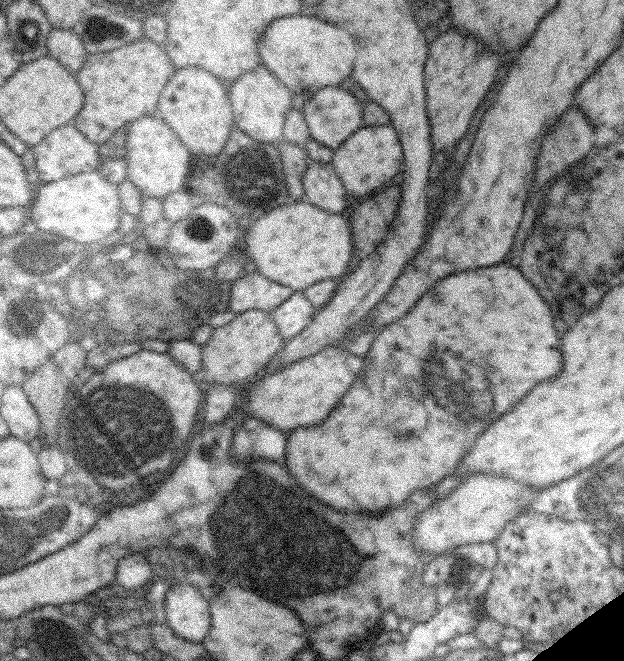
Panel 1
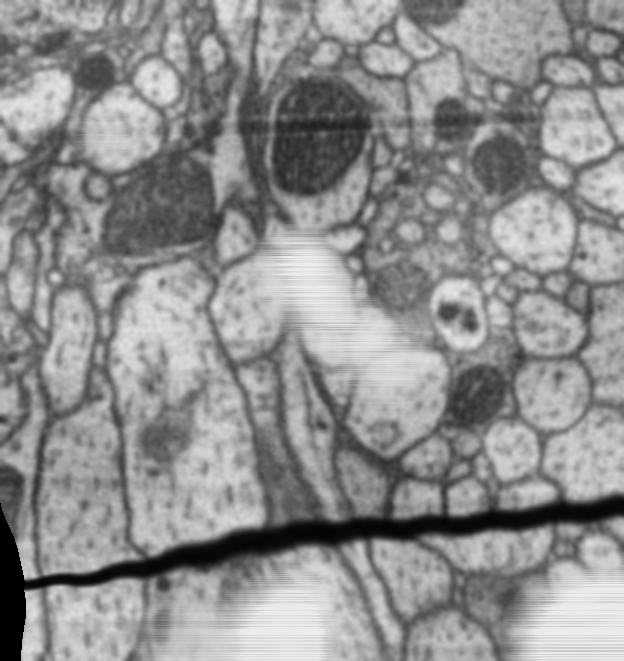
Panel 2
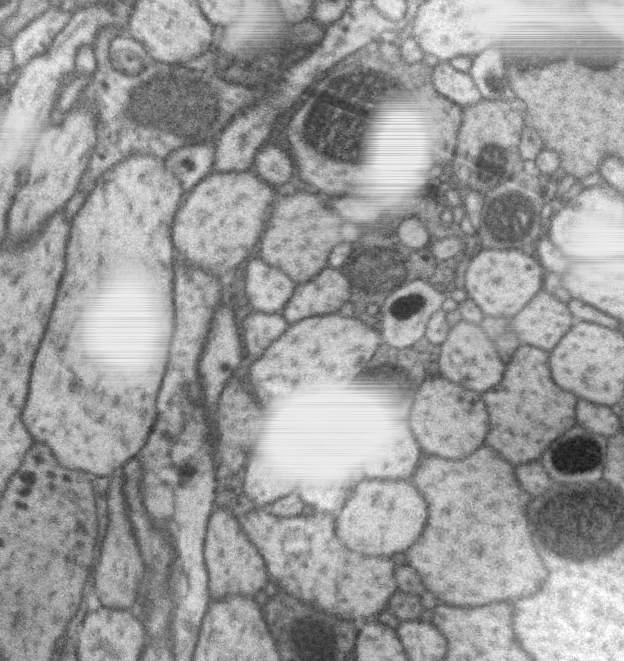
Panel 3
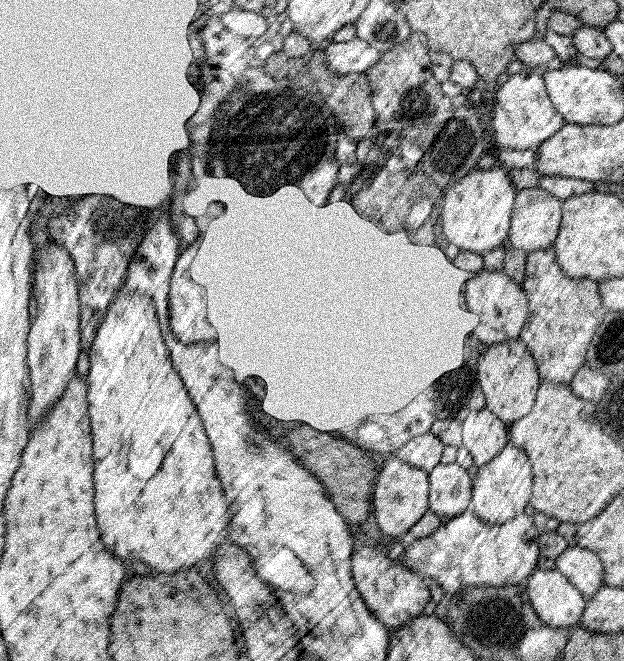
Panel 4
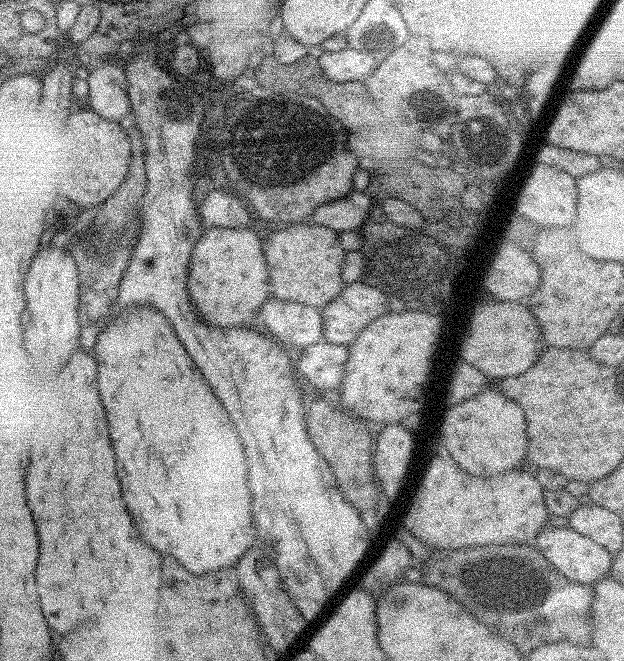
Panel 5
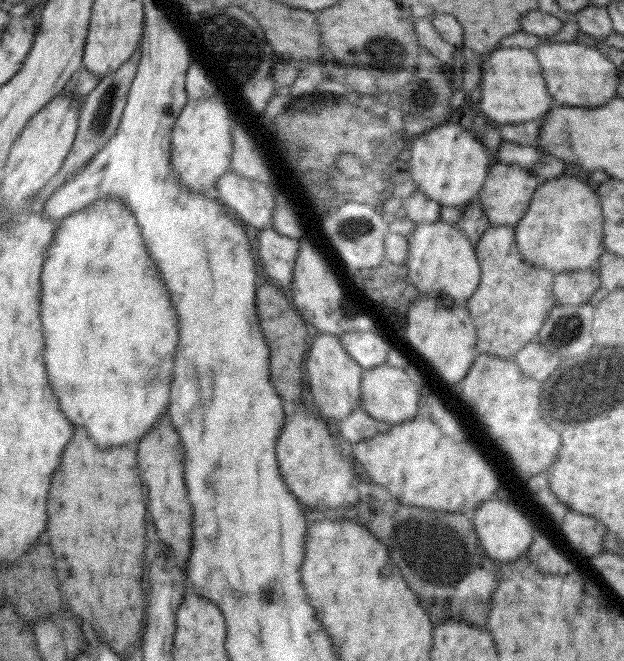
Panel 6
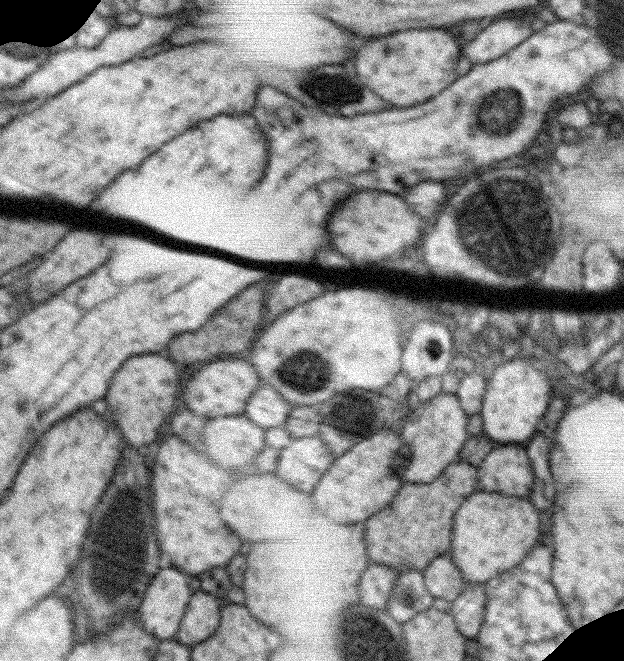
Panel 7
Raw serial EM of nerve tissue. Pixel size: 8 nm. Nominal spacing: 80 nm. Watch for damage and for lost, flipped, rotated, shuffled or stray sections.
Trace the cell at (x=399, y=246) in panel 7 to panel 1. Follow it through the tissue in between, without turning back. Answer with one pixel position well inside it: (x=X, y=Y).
(x=299, y=390)

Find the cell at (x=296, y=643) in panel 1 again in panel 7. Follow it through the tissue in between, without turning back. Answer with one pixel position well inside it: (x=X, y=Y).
(x=406, y=69)

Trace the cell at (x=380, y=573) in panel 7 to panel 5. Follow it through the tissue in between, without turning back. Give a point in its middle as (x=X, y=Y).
(x=607, y=349)

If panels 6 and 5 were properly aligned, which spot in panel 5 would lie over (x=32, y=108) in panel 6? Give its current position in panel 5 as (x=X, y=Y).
(x=23, y=247)

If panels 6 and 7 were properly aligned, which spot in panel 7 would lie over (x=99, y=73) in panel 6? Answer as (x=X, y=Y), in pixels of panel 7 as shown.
(x=358, y=66)

